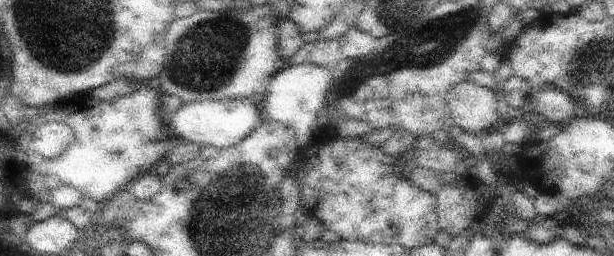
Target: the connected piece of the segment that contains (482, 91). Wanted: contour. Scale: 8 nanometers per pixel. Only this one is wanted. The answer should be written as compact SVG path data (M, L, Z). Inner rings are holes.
M468 79L457 83L449 93L449 108L455 125L475 133L490 131L501 122L495 89Z

